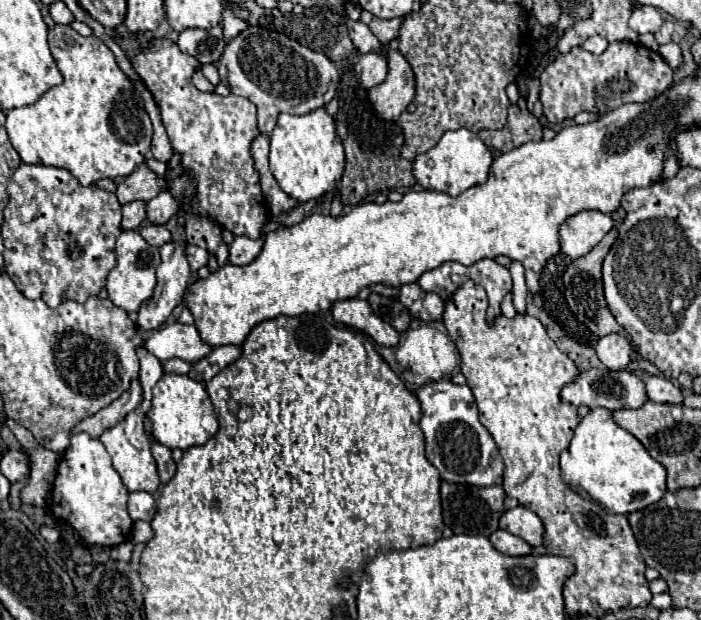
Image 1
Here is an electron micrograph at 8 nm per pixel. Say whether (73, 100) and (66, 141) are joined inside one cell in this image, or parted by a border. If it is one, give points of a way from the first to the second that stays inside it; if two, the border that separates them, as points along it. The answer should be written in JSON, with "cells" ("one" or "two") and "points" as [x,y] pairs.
{"cells":"one","points":[[71,120]]}

